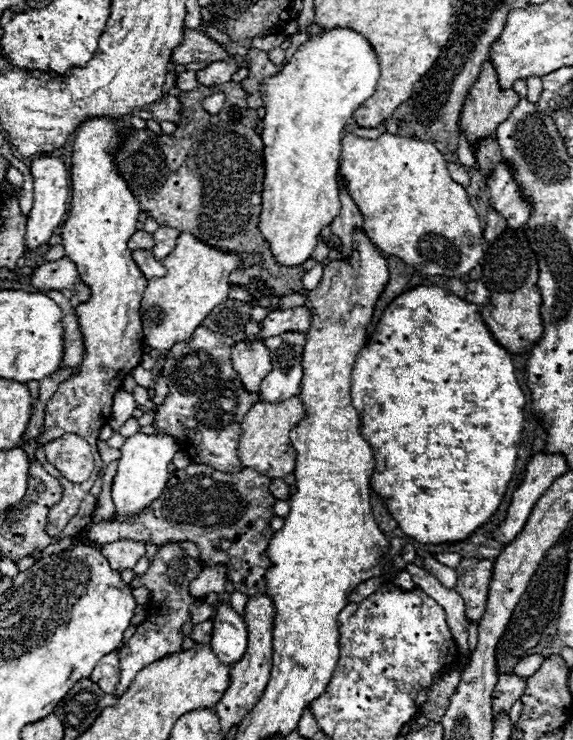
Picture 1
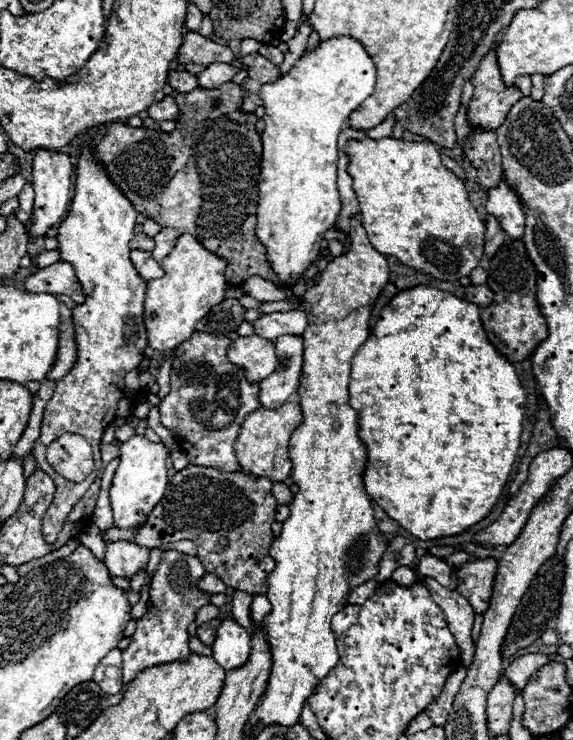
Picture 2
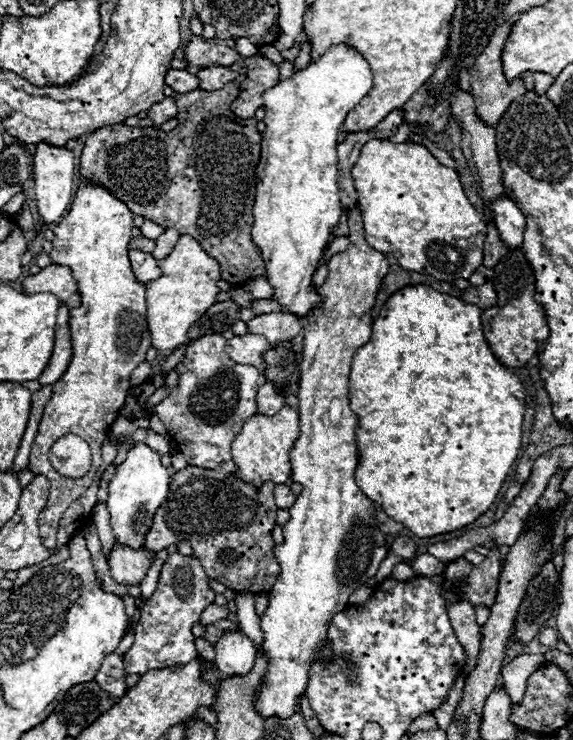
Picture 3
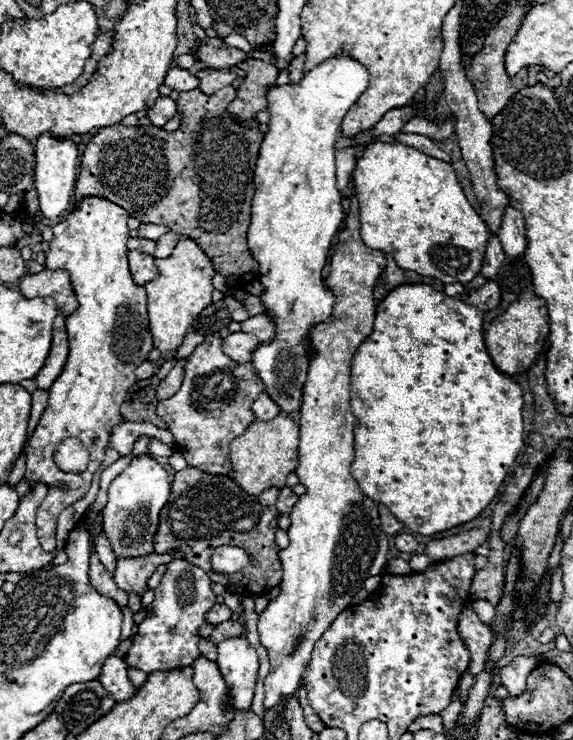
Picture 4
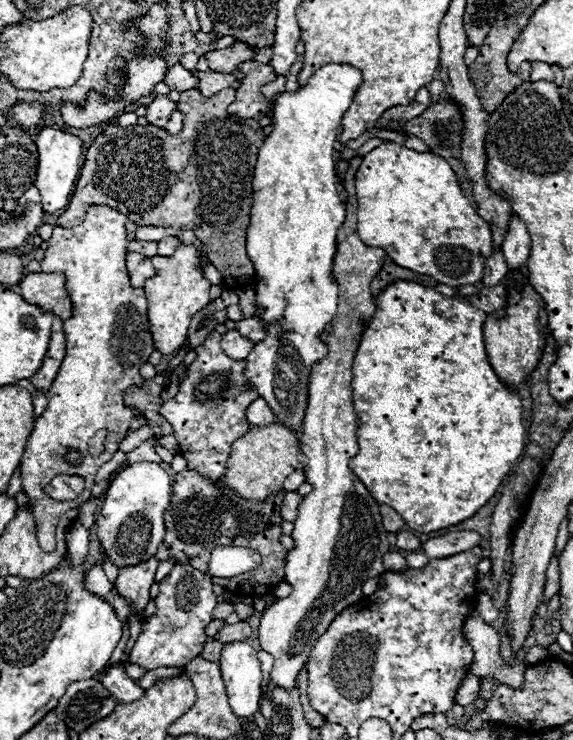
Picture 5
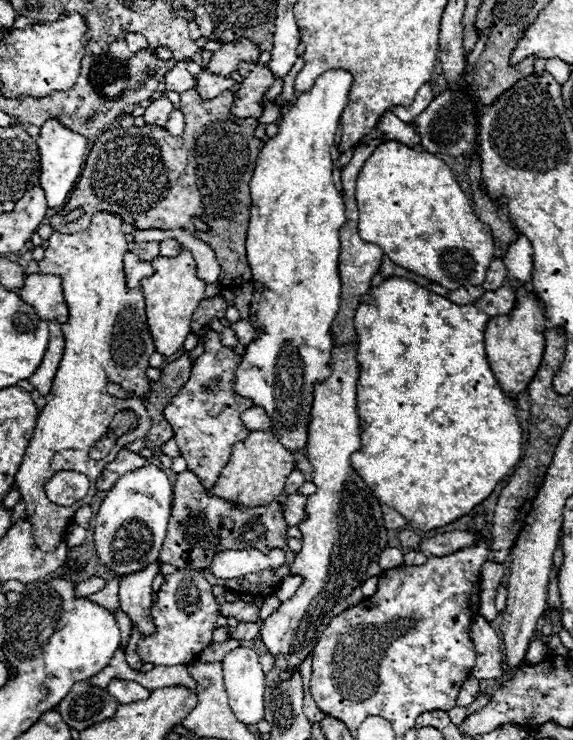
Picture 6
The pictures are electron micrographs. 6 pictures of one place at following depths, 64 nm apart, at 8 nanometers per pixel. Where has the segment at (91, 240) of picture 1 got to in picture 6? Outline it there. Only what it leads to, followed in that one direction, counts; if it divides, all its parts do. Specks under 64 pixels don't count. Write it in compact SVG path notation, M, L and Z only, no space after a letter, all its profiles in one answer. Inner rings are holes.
M110 212L92 214L90 226L76 234L54 232L48 238L46 256L40 260L40 272L58 274L64 284L64 296L68 300L70 318L62 324L66 338L66 350L60 362L60 368L54 376L54 384L48 398L48 404L42 408L36 420L34 436L26 448L22 464L16 472L16 484L20 498L26 502L26 518L34 524L36 544L44 550L56 550L60 536L66 532L74 512L90 504L96 494L96 480L100 478L102 468L116 458L116 454L132 440L146 436L150 430L150 416L142 404L142 398L116 398L106 392L108 382L120 384L124 390L144 396L148 392L150 380L146 378L148 358L154 352L154 342L146 322L146 304L142 290L130 290L124 278L124 254L126 238L122 234L122 218ZM132 410L138 418L138 426L130 434L122 434L116 440L116 446L104 460L90 460L88 448L100 440L108 430L116 412ZM62 470L82 472L90 480L88 494L80 500L82 504L58 506L50 502L44 494L44 484Z

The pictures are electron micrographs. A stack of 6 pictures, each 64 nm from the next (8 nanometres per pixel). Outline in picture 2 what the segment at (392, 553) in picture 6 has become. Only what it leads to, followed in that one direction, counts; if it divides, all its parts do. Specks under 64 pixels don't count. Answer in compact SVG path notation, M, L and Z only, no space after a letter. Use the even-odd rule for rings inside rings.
M400 566L392 572L392 580L400 586L412 586L416 582L416 576L412 572L412 568L406 568L406 566Z

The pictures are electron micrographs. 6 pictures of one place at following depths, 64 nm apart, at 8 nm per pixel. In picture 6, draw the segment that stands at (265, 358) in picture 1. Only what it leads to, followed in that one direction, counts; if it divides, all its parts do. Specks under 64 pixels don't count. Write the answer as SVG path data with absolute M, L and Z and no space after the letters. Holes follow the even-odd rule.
M232 328L222 330L222 332L220 332L220 340L222 340L222 344L224 344L226 348L232 348L232 350L234 350L236 354L240 354L240 356L246 352L246 346L238 342L238 336L236 336L236 332L234 332Z

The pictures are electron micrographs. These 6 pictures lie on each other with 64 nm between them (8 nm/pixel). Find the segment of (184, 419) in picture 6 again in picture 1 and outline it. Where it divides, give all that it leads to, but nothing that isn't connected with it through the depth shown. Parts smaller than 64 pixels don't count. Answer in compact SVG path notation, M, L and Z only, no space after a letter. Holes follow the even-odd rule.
M204 326L196 328L192 338L174 344L160 370L168 380L168 396L152 422L154 430L176 436L182 452L186 452L192 462L208 464L230 474L244 468L238 458L242 420L258 402L258 394L246 392L238 380L238 372L232 368L232 344L234 340L230 336L220 336L220 332L212 332Z

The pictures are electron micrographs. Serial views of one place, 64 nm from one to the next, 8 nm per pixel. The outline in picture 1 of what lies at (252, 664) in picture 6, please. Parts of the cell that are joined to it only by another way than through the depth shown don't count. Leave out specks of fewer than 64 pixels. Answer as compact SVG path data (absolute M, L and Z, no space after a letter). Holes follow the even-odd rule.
M220 602L216 606L212 622L214 622L214 630L212 630L210 646L220 658L220 662L230 666L236 660L240 660L246 652L246 644L248 644L246 624L242 616L226 602Z

